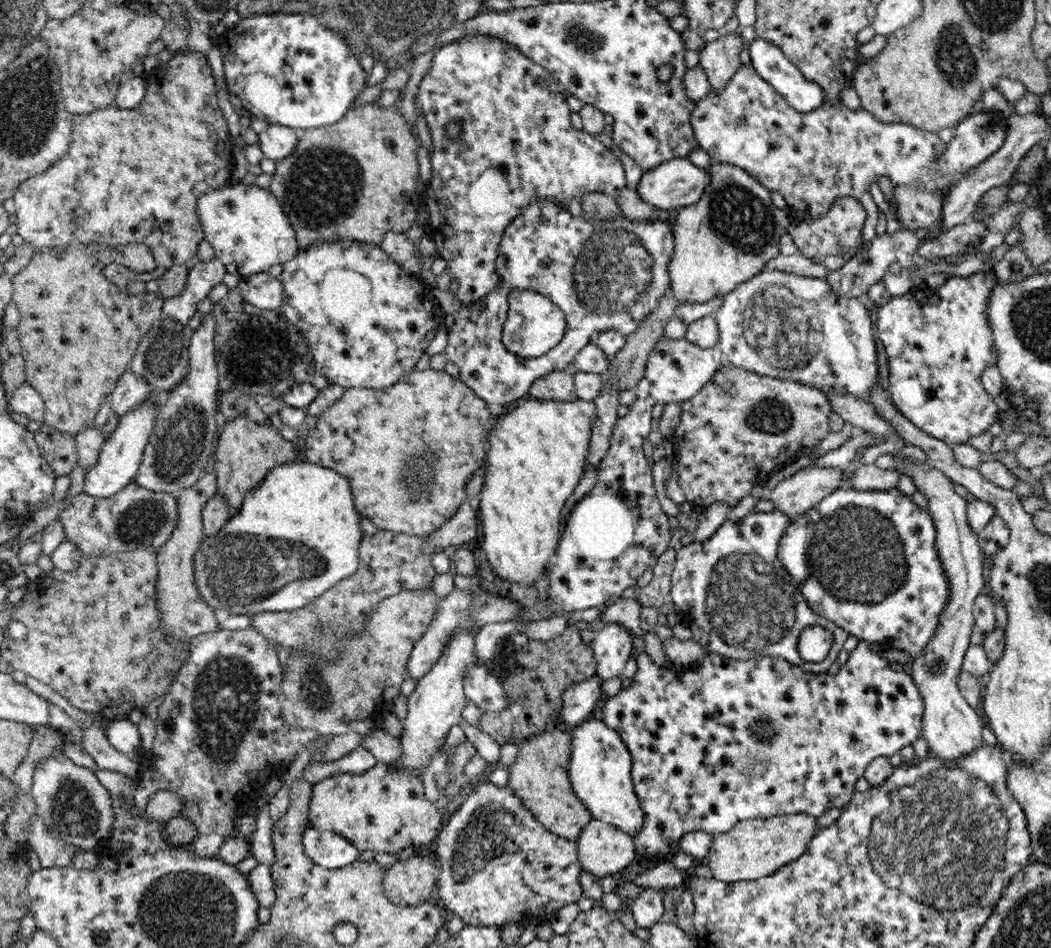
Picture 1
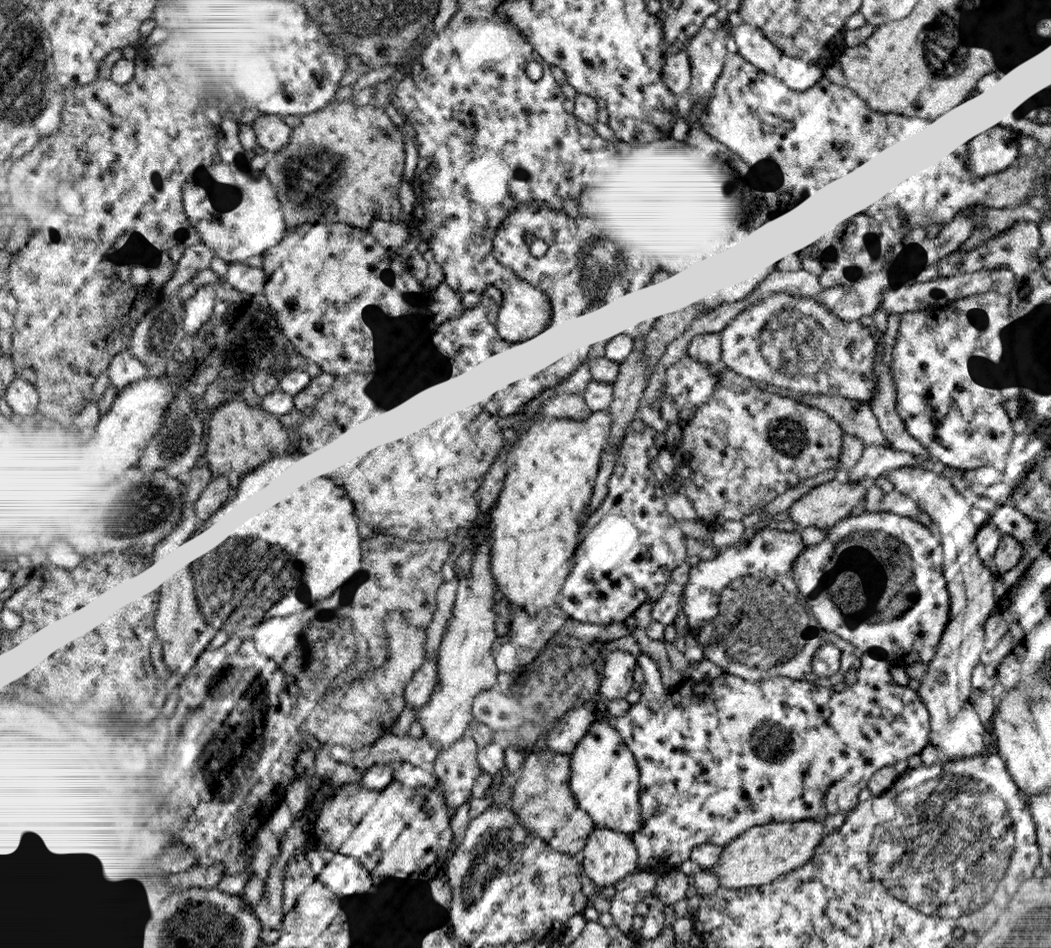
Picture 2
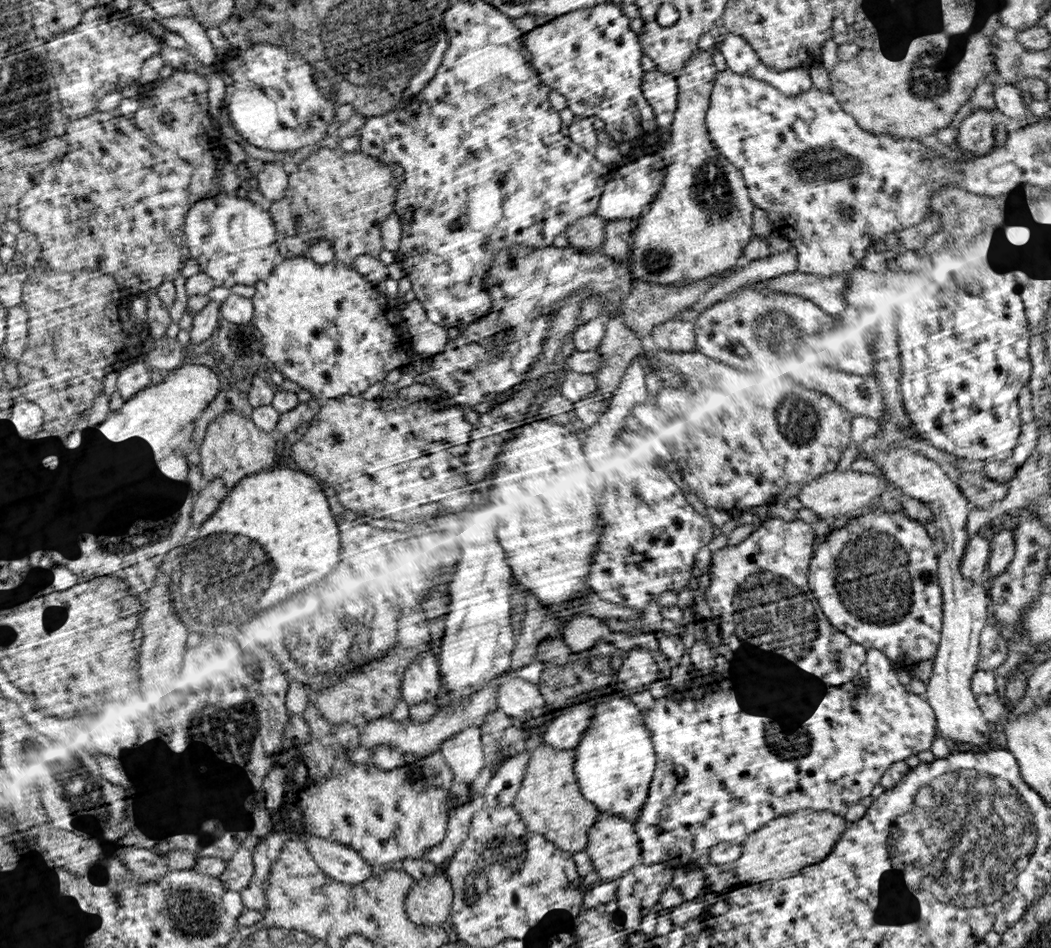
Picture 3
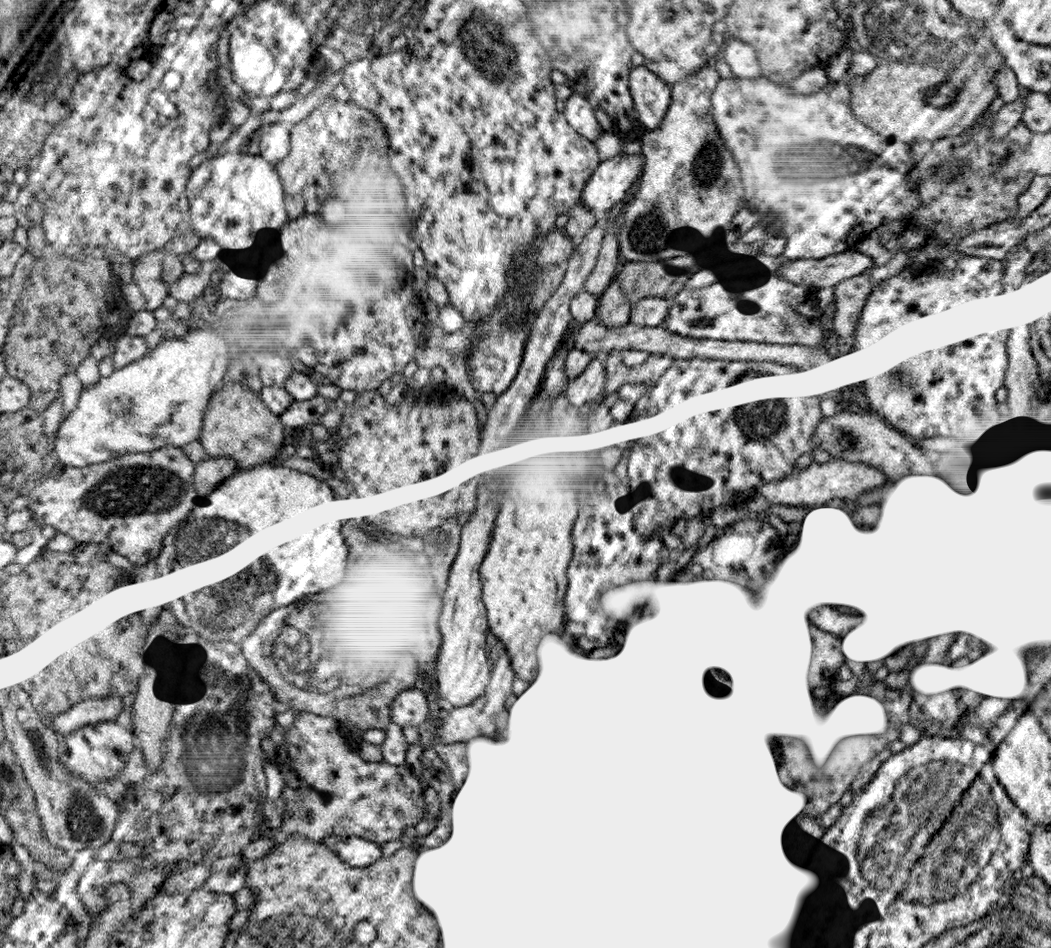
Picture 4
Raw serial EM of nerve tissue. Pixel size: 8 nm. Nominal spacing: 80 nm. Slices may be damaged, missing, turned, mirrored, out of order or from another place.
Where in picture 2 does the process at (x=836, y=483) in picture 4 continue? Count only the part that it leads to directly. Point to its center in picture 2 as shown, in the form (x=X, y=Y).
(x=825, y=505)

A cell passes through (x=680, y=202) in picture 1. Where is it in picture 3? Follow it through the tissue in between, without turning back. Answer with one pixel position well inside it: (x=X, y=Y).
(x=632, y=189)

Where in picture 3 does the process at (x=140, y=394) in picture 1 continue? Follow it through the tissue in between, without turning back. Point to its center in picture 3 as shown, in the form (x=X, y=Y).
(x=131, y=379)

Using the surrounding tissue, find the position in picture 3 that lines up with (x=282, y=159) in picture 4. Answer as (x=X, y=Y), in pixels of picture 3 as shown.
(x=278, y=204)

